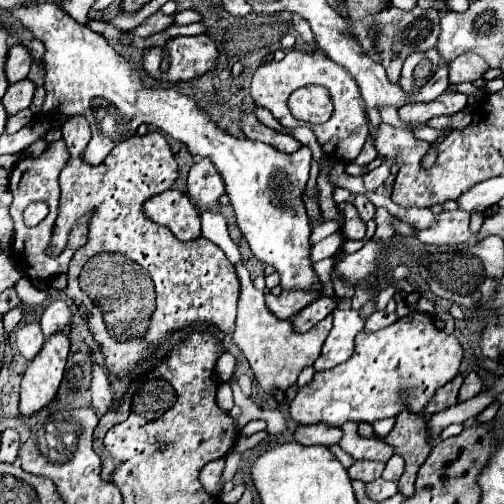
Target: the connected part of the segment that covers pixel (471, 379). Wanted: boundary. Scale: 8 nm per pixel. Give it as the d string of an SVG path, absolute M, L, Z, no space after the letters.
M471 372L471 374L463 380L463 386L461 386L461 390L459 390L459 402L469 400L469 398L477 396L479 392L481 392L481 378L479 378L475 372Z

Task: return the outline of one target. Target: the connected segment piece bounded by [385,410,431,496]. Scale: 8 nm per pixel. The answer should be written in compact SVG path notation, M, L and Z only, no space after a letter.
M403 410L395 420L395 428L385 436L385 442L391 444L395 454L405 460L405 472L397 480L397 486L403 496L411 496L415 492L417 470L431 452L431 442L427 440L425 414L411 414L409 410Z

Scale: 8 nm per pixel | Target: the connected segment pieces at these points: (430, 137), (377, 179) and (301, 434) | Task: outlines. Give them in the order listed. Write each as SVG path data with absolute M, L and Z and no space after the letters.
M427 125L416 129L413 133L417 139L421 139L429 143L435 142L442 135L442 131L430 128Z
M383 162L381 166L377 166L375 170L371 170L371 172L367 172L365 176L363 176L363 184L365 184L365 190L367 192L373 192L373 190L377 190L383 182L385 182L385 178L389 176L389 166Z
M303 424L297 426L295 430L295 440L299 444L323 444L323 446L331 446L331 444L339 444L341 440L341 430L339 428L331 428L327 424Z

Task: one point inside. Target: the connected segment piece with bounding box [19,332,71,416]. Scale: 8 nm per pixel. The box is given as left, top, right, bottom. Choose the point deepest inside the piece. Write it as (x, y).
(40, 382)

